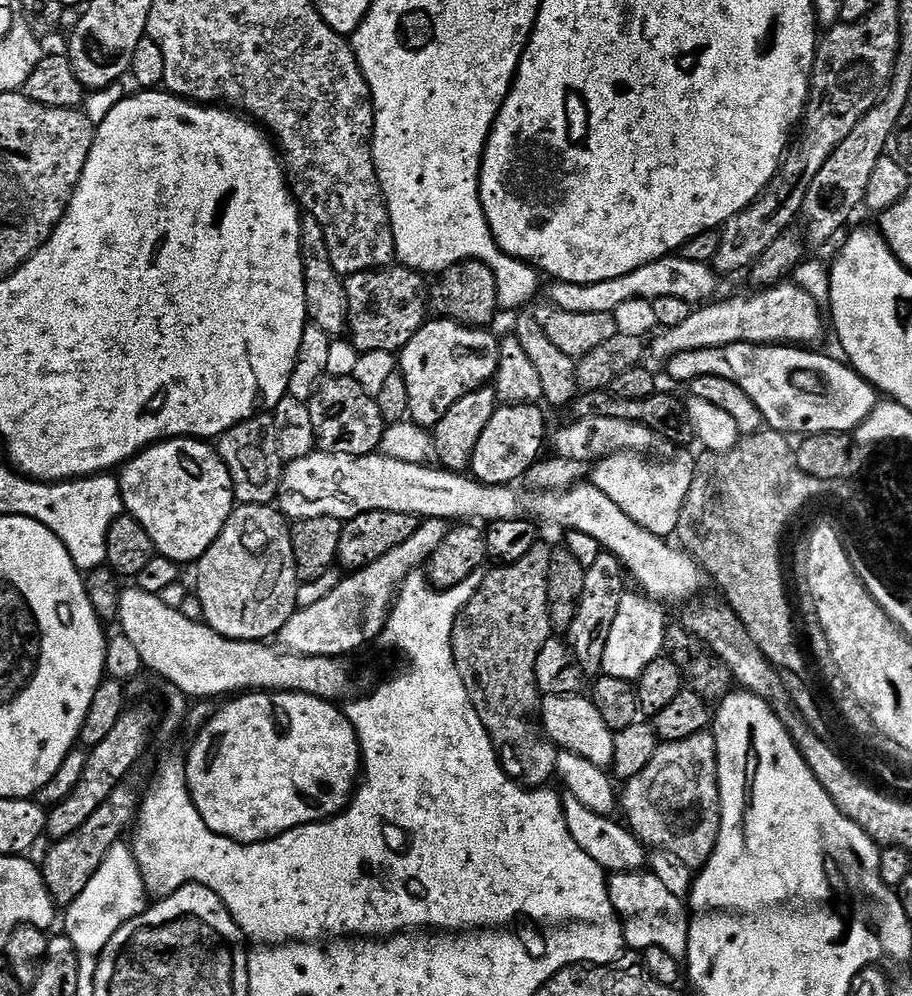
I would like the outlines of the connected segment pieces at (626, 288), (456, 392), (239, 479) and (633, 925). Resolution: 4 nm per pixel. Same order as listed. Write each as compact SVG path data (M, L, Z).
M669 254L662 260L643 264L630 274L610 278L593 284L553 283L547 299L556 307L578 314L612 314L622 302L630 300L656 300L658 298L680 298L691 306L700 306L711 301L716 292L717 273L707 263L698 264L684 259L680 254Z
M432 318L410 338L398 356L398 370L404 376L410 393L408 414L411 423L435 429L436 423L466 394L485 387L495 377L500 340L483 328L467 328L453 320Z
M257 414L241 424L235 424L218 438L218 451L230 474L236 504L272 504L280 495L280 480L284 477L286 461L278 454L276 417Z
M625 870L615 873L608 880L610 902L620 918L624 943L629 949L643 950L650 946L662 946L681 962L688 958L688 926L690 912L685 901L674 898L662 882L648 870Z

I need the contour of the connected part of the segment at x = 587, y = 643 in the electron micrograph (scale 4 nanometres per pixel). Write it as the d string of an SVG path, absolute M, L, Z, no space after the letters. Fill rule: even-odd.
M601 551L594 564L584 569L586 582L582 585L582 602L578 602L578 610L574 614L574 622L570 622L566 633L566 643L572 651L572 659L576 667L585 677L595 678L601 675L606 654L606 638L610 638L610 626L614 626L614 614L618 614L618 602L625 596L624 578L626 569L620 559L611 552Z

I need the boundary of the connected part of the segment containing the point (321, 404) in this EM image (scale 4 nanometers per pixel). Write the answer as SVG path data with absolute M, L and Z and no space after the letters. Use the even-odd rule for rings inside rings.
M351 376L321 379L307 405L319 451L335 456L370 456L379 449L386 425L376 405L376 397L366 394Z

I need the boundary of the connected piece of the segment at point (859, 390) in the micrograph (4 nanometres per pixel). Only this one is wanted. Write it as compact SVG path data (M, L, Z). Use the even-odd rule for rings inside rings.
M727 344L726 346L718 346L717 348L703 348L702 350L690 350L689 352L680 352L676 356L667 357L666 364L668 364L668 376L672 380L684 380L684 382L690 382L694 378L702 378L703 376L717 376L718 378L730 378L730 382L734 382L738 386L742 386L742 390L746 390L746 394L750 394L750 398L754 398L754 406L758 406L758 410L762 410L762 418L764 419L765 425L769 424L772 421L772 418L788 418L788 406L790 406L790 402L788 402L788 396L792 396L790 392L792 390L796 390L796 384L800 386L802 384L802 378L804 378L804 374L824 374L826 376L826 380L834 380L834 382L840 382L840 386L834 386L834 388L840 388L840 390L834 390L832 394L834 396L846 396L846 406L842 408L842 404L840 404L840 408L838 410L830 410L830 406L820 406L820 410L824 410L824 416L820 416L820 420L816 418L816 426L818 424L822 424L822 418L826 420L826 422L830 422L830 434L840 434L840 432L848 432L851 428L859 429L861 425L863 425L864 420L871 414L871 412L876 409L876 405L878 403L878 393L875 388L872 387L871 384L868 383L867 380L864 379L863 376L860 376L856 373L855 368L849 366L847 363L841 362L839 364L838 361L835 360L832 356L823 356L820 352L808 352L812 350L805 350L800 346L773 346L771 344Z

